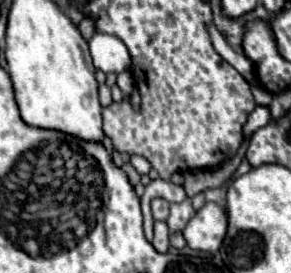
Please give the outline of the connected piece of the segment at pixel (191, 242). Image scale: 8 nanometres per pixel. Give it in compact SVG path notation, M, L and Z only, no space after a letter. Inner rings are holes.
M206 203L194 215L194 219L190 219L190 223L186 225L186 229L182 233L184 233L188 247L214 253L222 245L226 227L228 227L226 209L218 203Z

